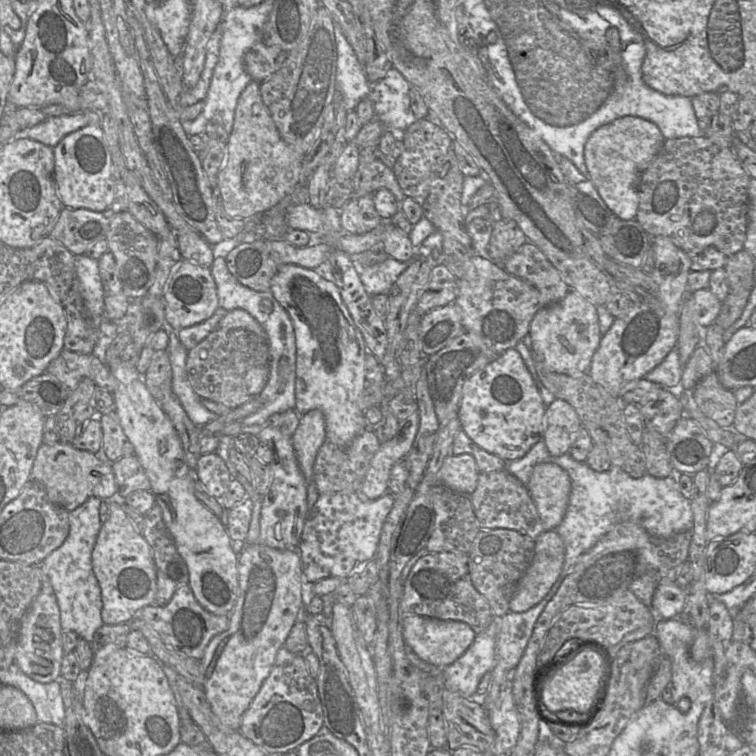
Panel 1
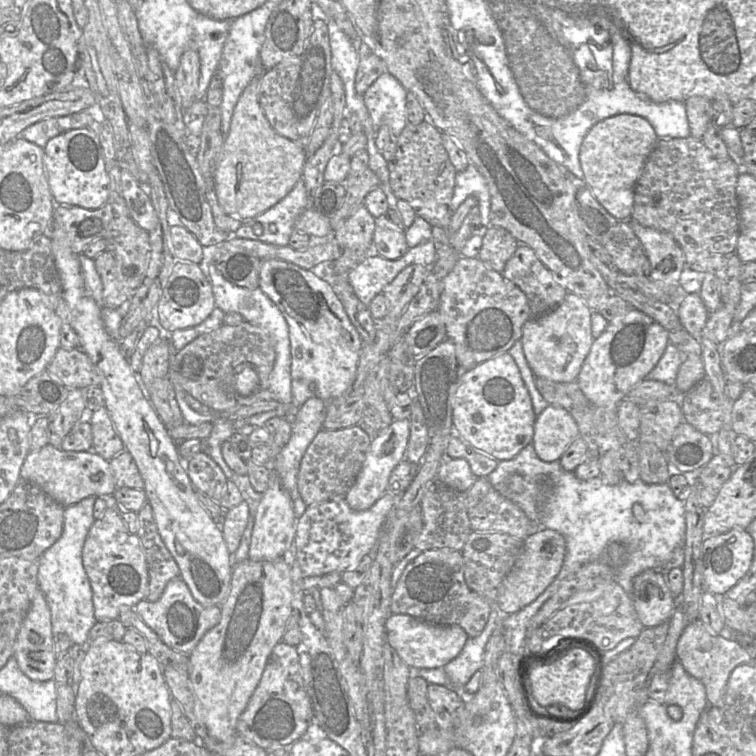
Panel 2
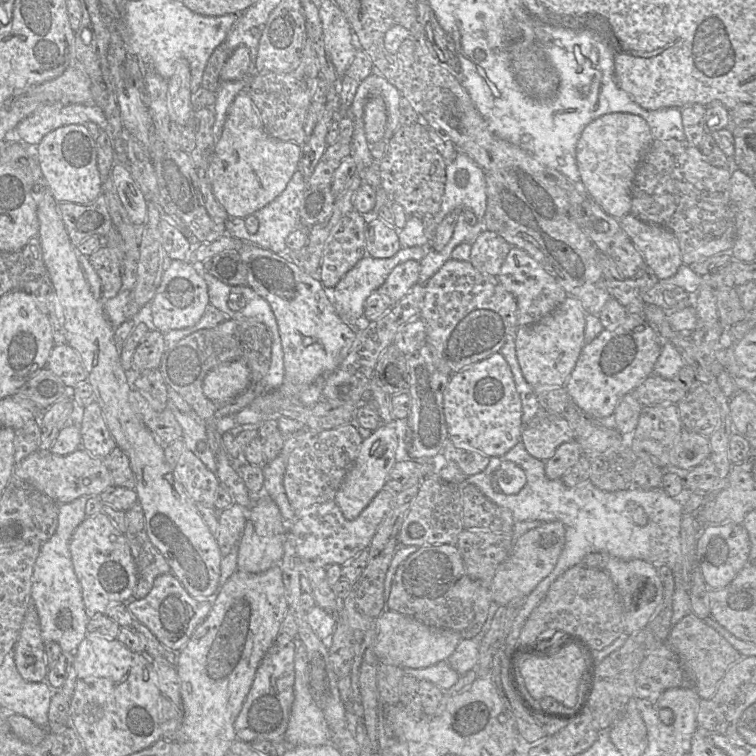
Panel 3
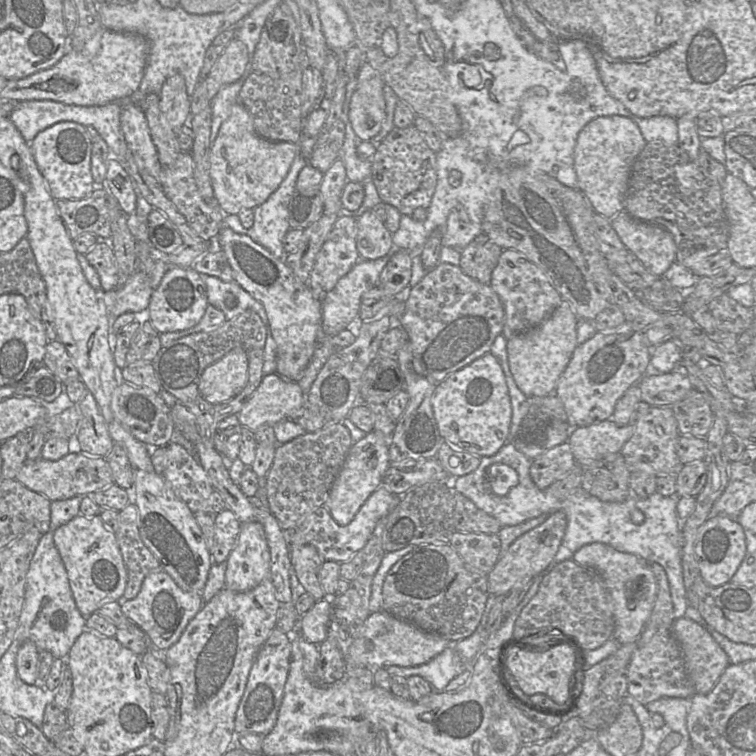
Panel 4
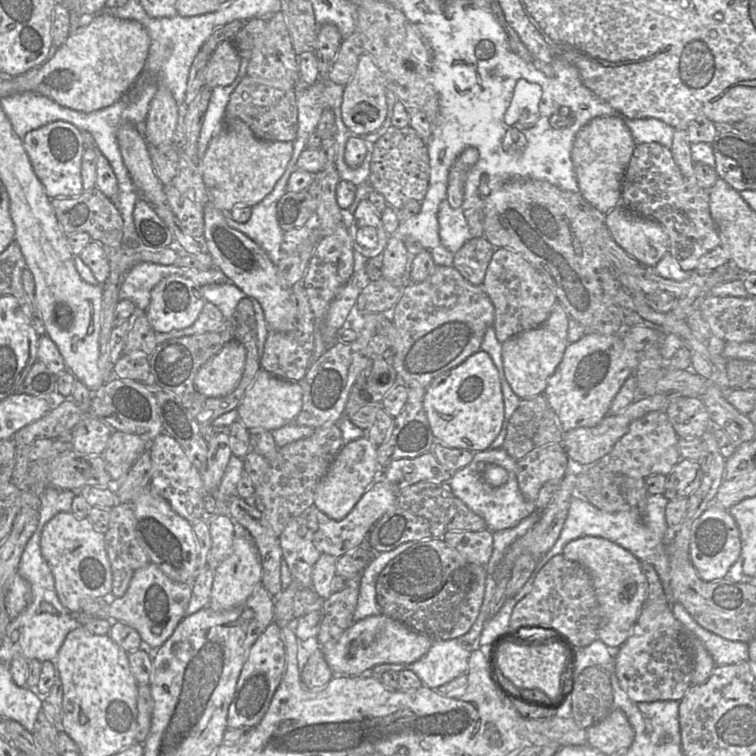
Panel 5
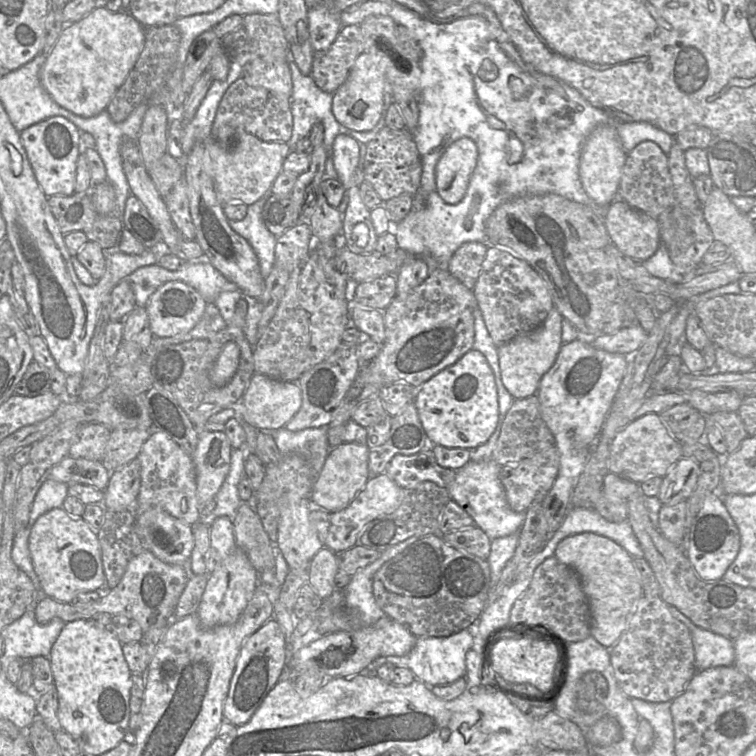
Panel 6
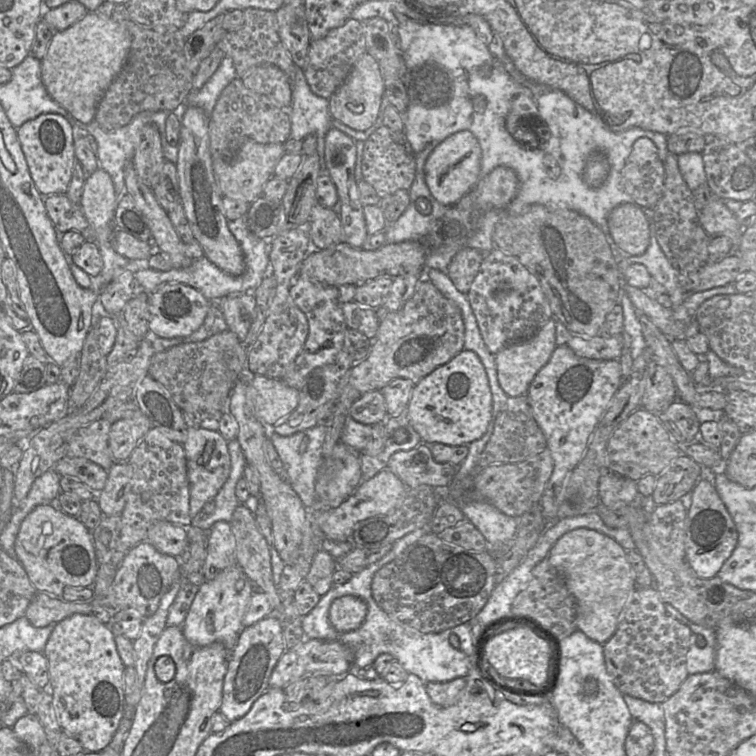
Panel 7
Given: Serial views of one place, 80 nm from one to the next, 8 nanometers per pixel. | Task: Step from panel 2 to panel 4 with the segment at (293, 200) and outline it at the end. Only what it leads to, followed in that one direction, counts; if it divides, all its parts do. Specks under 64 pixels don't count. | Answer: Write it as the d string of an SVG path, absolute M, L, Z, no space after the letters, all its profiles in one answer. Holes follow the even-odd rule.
M299 150L289 169L287 176L284 178L277 190L273 192L264 203L253 209L254 223L252 227L243 227L237 215L225 215L223 219L224 226L232 229L238 234L244 234L249 236L253 241L259 243L264 248L269 250L276 258L285 261L289 254L284 251L283 241L287 232L291 229L289 224L288 205L291 197L296 191L296 181L298 175L301 169L307 164L307 159L302 156Z

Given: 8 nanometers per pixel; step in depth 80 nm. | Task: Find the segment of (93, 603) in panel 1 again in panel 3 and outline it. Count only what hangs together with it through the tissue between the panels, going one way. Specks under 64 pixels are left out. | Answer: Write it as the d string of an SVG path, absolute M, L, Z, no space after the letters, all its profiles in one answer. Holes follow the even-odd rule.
M85 495L71 502L59 505L57 528L51 538L42 543L33 569L31 604L35 607L39 616L41 636L45 642L57 642L61 647L62 653L75 652L81 641L88 633L87 623L90 617L87 615L82 598L81 586L74 571L69 544L74 531L86 518L85 505L90 497L96 496Z

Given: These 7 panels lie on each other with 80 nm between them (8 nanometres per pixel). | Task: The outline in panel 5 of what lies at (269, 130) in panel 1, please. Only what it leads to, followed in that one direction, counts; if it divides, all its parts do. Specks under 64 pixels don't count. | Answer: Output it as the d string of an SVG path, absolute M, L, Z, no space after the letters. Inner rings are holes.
M243 121L227 122L201 159L201 175L210 202L222 212L237 206L255 206L284 174L292 152L292 142L260 140Z

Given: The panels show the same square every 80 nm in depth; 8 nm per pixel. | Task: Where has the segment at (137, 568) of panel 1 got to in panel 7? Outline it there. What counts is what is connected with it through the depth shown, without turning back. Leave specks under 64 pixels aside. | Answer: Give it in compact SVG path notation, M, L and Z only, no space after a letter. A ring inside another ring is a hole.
M52 505L35 507L21 522L14 550L37 592L61 597L65 587L91 587L97 573L92 531L77 518Z

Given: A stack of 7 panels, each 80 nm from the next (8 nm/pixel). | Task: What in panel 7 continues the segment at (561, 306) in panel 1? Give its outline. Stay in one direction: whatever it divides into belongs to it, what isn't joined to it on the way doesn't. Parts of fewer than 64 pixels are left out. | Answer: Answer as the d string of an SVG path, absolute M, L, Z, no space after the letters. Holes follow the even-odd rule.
M550 318L531 338L510 344L496 355L496 370L499 385L508 397L526 395L536 374L548 363L556 345L556 320Z

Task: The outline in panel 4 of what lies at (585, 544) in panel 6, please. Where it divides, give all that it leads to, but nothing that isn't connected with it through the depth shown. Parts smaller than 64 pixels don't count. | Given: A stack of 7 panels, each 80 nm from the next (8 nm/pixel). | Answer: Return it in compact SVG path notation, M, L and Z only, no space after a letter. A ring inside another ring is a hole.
M603 543L584 545L574 553L572 560L580 566L593 569L602 578L613 606L613 638L621 645L637 641L650 618L656 600L657 584L650 563Z

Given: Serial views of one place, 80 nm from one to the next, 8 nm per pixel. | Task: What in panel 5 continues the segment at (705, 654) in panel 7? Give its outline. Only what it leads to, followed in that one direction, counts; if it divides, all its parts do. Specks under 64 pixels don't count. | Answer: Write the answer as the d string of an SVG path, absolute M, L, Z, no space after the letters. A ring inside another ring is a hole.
M679 603L671 607L675 618L681 623L690 637L702 642L713 658L716 666L739 664L749 661L748 644L727 640L701 627Z

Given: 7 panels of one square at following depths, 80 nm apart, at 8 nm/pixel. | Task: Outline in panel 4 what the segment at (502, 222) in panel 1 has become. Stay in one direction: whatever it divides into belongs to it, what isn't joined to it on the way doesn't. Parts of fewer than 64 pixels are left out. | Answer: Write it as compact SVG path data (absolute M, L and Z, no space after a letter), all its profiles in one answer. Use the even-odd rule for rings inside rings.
M482 233L461 251L459 267L474 280L489 284L502 252L502 248Z

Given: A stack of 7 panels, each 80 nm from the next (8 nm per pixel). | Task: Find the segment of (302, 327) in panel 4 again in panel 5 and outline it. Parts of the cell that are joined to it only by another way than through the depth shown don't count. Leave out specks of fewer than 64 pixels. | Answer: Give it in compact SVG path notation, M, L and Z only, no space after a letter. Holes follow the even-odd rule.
M208 202L205 205L203 251L211 255L214 267L221 270L230 282L260 303L269 331L292 331L296 325L297 304L291 289L282 287L276 265L267 253L248 236L231 228L225 217L224 212L217 209L213 203Z

